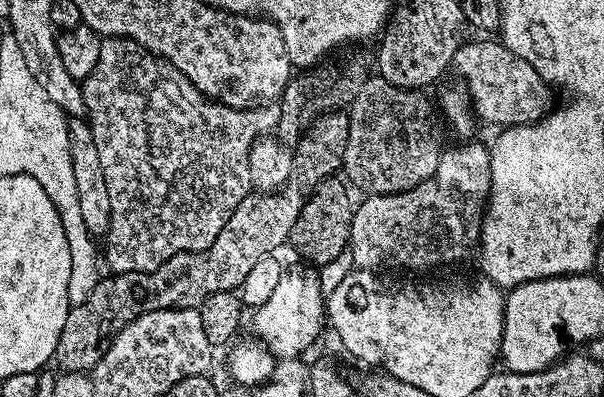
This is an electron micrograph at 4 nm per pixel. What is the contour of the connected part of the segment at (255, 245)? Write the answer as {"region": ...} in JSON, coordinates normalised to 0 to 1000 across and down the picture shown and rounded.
{"region":[[[541,277],[518,302],[518,310],[500,335],[500,350],[483,370],[483,426],[475,456],[465,479],[452,489],[416,486],[391,516],[384,547],[364,577],[358,607],[336,632],[300,632],[278,657],[267,662],[250,683],[220,683],[219,688],[182,688],[164,700],[162,715],[146,741],[146,753],[137,766],[118,771],[113,798],[106,809],[106,829],[99,839],[99,859],[89,882],[88,912],[103,922],[104,937],[141,935],[154,937],[157,919],[172,899],[172,889],[182,877],[182,856],[197,844],[214,814],[225,809],[238,788],[253,783],[286,783],[290,778],[326,778],[333,773],[339,753],[351,738],[366,733],[392,736],[424,657],[439,642],[452,642],[460,632],[465,612],[478,605],[483,577],[490,562],[490,547],[497,542],[503,516],[513,501],[528,466],[540,451],[558,443],[566,431],[566,398],[570,375],[576,365],[576,325],[579,322],[579,292],[571,277]]]}

